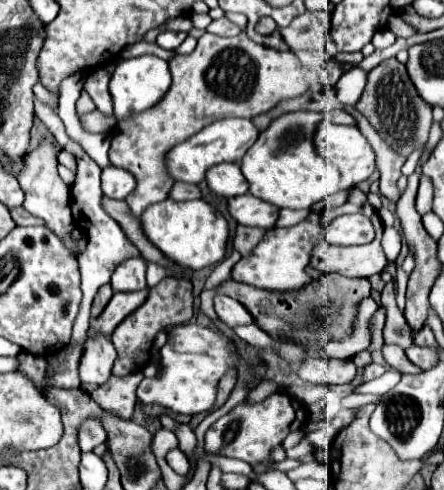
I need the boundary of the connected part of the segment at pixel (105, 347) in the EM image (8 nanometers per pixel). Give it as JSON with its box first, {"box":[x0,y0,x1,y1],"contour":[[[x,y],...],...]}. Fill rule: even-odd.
{"box":[80,335,116,385],"contour":[[[98,335],[86,343],[86,351],[82,355],[80,363],[80,379],[88,379],[92,383],[104,385],[110,375],[116,361],[116,349],[110,343],[110,339]]]}

